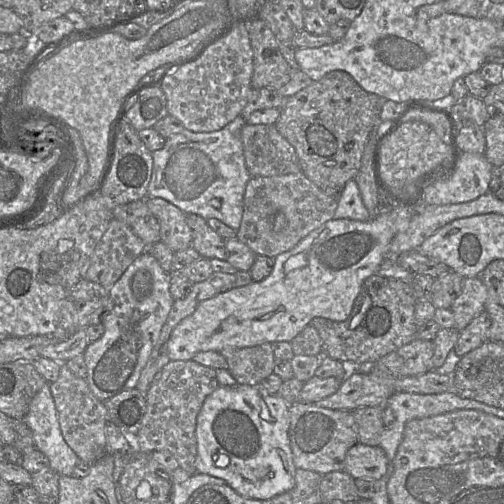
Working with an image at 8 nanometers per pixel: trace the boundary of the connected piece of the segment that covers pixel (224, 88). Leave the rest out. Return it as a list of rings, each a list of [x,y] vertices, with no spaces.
[[[237,17],[232,25],[196,61],[161,78],[168,113],[193,132],[212,132],[241,115],[253,87],[253,51],[248,34],[249,20]]]

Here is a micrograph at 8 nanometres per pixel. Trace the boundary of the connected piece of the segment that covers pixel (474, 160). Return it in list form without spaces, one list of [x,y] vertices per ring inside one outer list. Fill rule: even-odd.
[[[463,152],[454,173],[428,185],[422,193],[423,206],[470,202],[490,191],[493,165],[485,154]]]

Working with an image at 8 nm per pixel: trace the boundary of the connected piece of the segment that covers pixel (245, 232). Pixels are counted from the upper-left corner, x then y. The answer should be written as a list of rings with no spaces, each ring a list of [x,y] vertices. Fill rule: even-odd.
[[[302,171],[271,177],[251,177],[245,188],[243,215],[237,238],[256,255],[275,258],[294,248],[310,232],[333,219],[337,205],[337,197],[325,194]],[[277,212],[283,212],[287,218],[287,226],[281,232],[273,230]]]

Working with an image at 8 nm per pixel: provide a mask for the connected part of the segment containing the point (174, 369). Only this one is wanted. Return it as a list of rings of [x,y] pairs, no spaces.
[[[193,360],[170,361],[155,376],[146,396],[146,413],[141,428],[133,439],[140,452],[169,451],[179,467],[190,475],[196,472],[197,416],[206,397],[219,386],[214,368]]]

